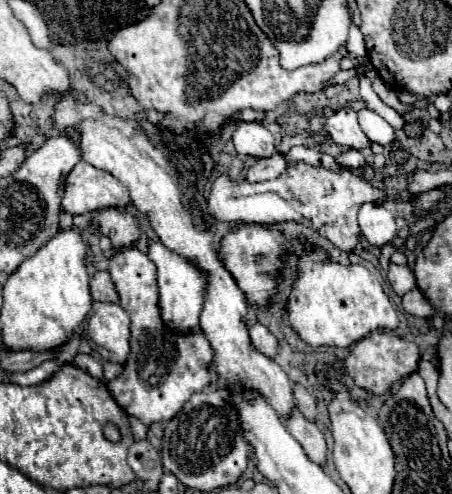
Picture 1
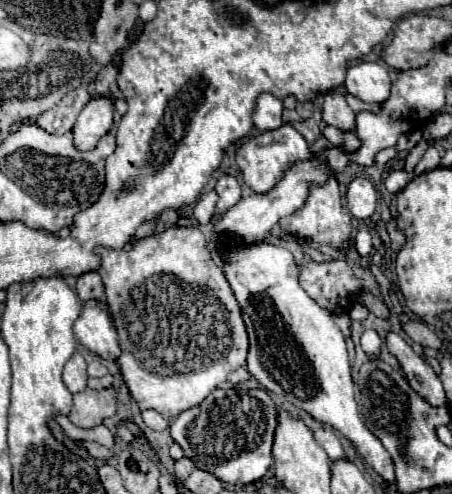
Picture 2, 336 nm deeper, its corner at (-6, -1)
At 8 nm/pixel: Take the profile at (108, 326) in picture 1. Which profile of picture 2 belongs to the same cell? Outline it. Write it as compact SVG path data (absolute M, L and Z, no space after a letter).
M86 301L82 305L80 317L74 321L74 335L86 349L100 355L102 359L120 357L114 323L110 319L108 307L100 301Z

